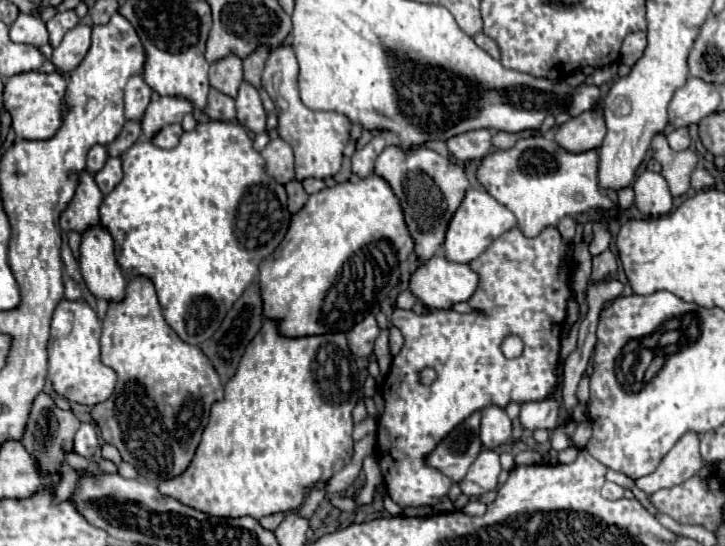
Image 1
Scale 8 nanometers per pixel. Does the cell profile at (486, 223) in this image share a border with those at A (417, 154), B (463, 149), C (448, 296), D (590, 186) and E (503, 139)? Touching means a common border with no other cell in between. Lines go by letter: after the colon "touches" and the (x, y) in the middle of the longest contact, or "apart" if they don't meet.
A: touches (452, 216)
B: apart
C: touches (451, 260)
D: touches (500, 202)
E: apart

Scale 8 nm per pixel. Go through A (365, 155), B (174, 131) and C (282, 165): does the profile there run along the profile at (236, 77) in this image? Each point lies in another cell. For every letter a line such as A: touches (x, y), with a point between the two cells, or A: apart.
A: apart
B: apart
C: apart

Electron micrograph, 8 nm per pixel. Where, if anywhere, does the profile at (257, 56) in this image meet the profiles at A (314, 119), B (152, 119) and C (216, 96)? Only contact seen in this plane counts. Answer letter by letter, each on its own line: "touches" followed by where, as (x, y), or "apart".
A: touches (263, 69)
B: apart
C: apart

